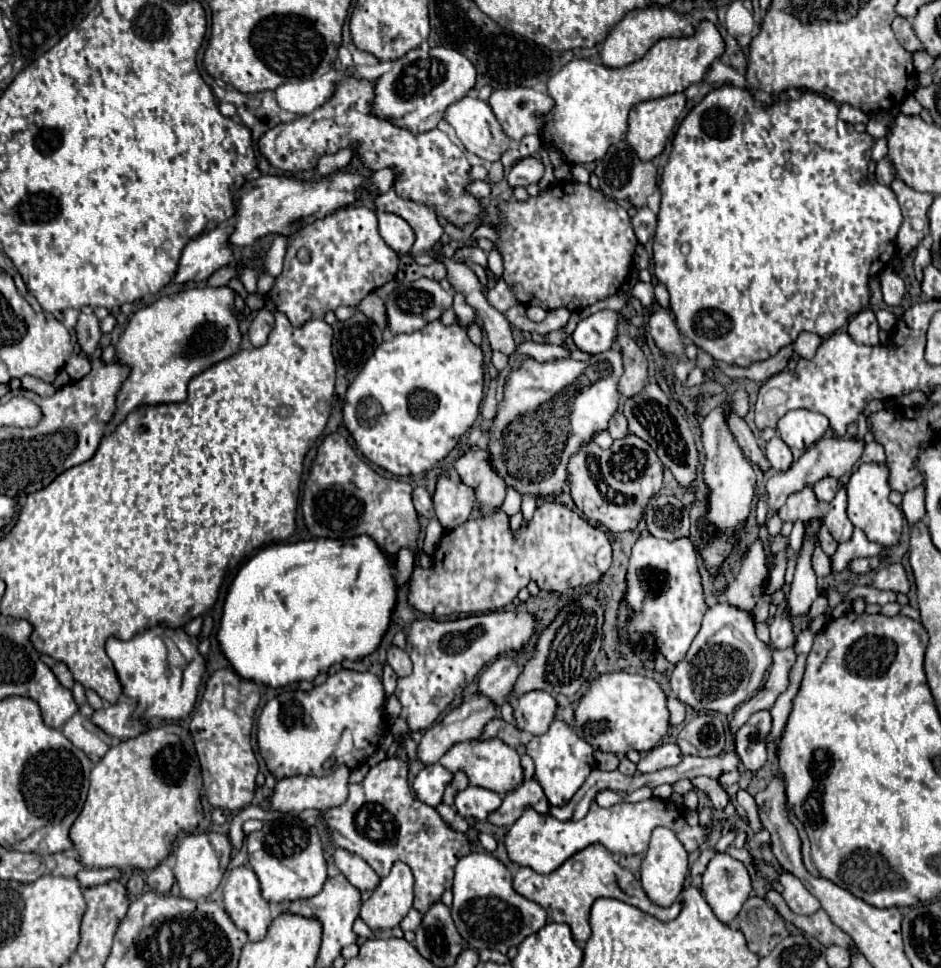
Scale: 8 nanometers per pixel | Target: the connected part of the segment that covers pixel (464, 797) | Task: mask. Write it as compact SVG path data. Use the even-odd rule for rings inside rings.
M468 786L466 790L456 794L456 810L464 818L484 820L490 812L500 808L500 804L502 804L502 796L498 792L478 786Z

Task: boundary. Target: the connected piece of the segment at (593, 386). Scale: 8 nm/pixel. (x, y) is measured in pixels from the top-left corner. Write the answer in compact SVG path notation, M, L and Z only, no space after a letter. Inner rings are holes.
M614 346L602 354L594 354L590 362L578 362L572 358L538 362L534 358L522 360L512 368L504 382L504 396L498 402L498 412L492 426L488 428L488 454L492 468L504 478L506 488L518 490L522 496L532 494L536 500L558 498L566 488L570 488L568 460L586 444L590 444L596 432L608 428L610 418L618 410L618 380L622 376L622 356Z

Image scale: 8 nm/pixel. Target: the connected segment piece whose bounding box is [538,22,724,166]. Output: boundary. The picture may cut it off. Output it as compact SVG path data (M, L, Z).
M702 22L694 36L662 38L638 62L622 68L608 68L586 58L568 62L546 82L554 108L540 118L540 138L562 150L564 162L590 164L602 160L612 144L626 136L628 112L634 104L684 92L690 84L702 82L710 64L724 52L724 42L714 24Z

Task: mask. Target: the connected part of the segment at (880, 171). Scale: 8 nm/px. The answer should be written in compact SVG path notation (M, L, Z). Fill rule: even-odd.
M882 158L876 166L876 180L880 184L892 184L896 172L894 172L894 164L888 158Z

